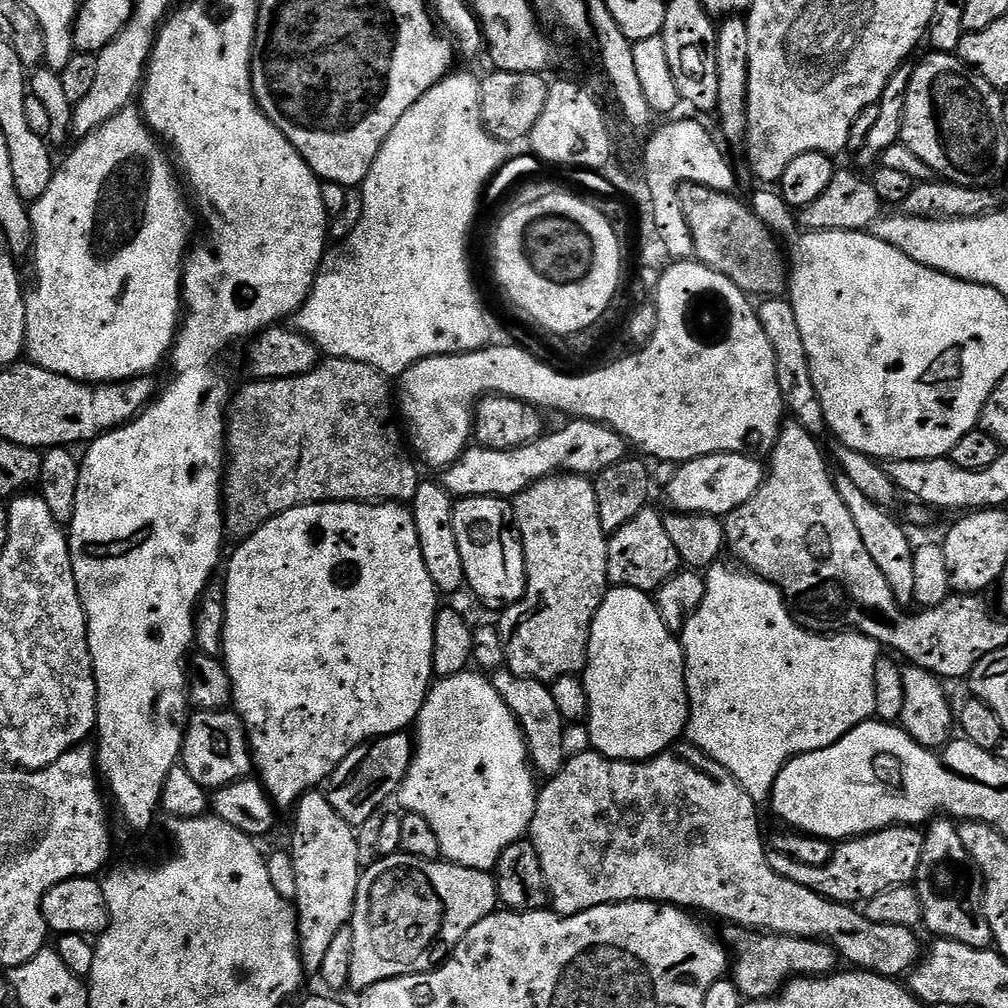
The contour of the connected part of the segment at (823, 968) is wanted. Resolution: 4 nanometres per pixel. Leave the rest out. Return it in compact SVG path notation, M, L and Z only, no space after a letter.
M728 926L725 929L722 940L734 957L730 964L730 978L738 986L741 997L749 1001L775 997L793 978L823 978L837 971L838 960L831 943L777 938L771 934L735 926Z

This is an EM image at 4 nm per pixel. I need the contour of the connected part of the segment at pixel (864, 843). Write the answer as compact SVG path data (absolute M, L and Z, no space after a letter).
M897 826L867 832L864 836L853 836L851 840L837 843L830 862L820 868L794 862L794 858L775 850L768 852L768 861L770 870L782 878L790 878L790 882L798 882L798 886L806 886L806 890L814 890L814 894L824 896L835 904L860 906L882 894L882 890L912 884L916 879L918 862L922 862L923 845L924 832L919 827Z

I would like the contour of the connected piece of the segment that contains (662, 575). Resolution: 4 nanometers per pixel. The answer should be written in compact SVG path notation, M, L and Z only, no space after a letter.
M649 506L634 514L626 526L608 536L609 585L652 594L681 571L680 555L674 550L674 542L670 542L670 534L666 534L664 516L654 508Z

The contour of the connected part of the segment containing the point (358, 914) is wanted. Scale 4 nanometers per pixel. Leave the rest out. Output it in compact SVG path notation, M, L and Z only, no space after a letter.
M401 851L393 856L379 857L360 873L350 925L354 934L354 954L350 958L348 988L356 988L355 991L361 993L378 982L399 976L417 976L439 968L452 955L458 942L466 938L470 926L478 926L484 916L491 916L497 908L496 877L492 872L449 864L443 858L423 860Z

